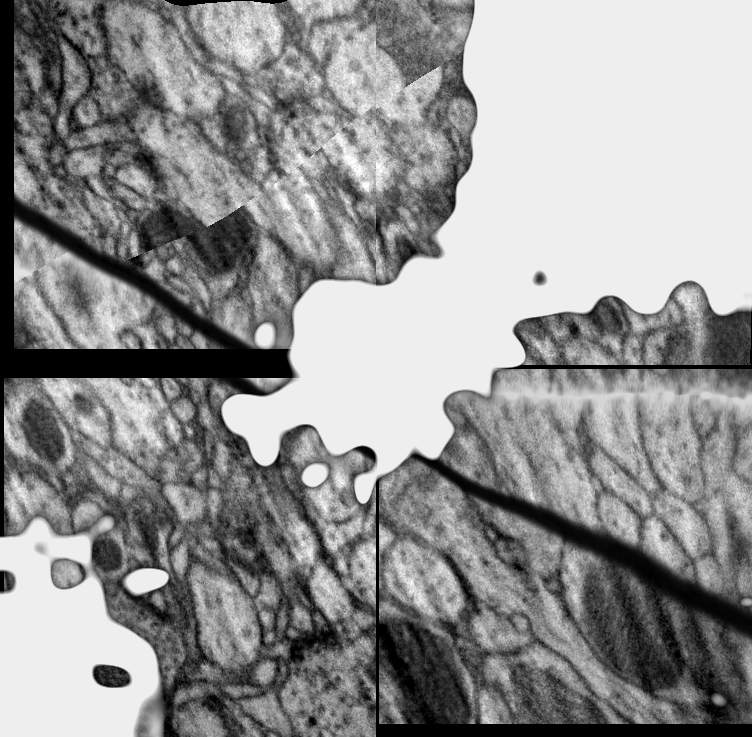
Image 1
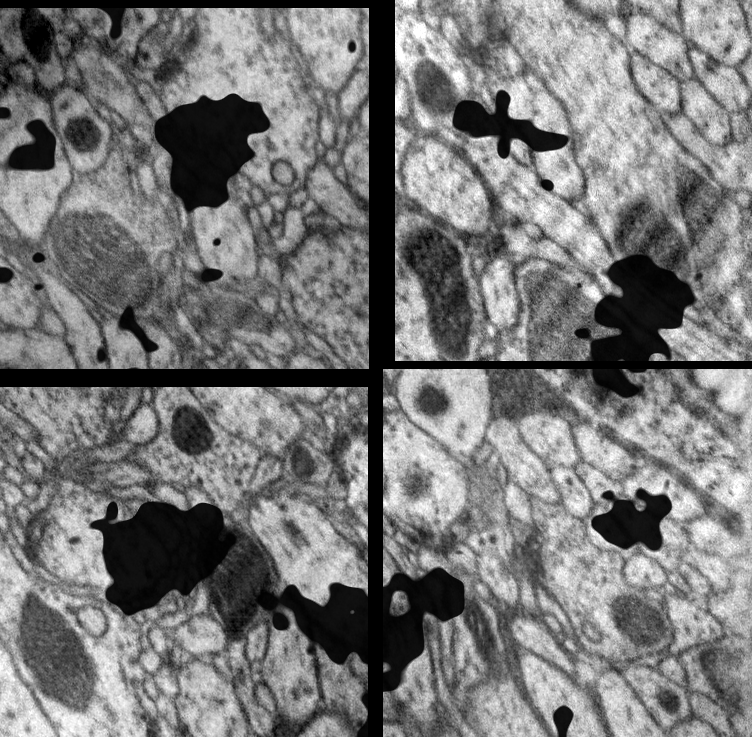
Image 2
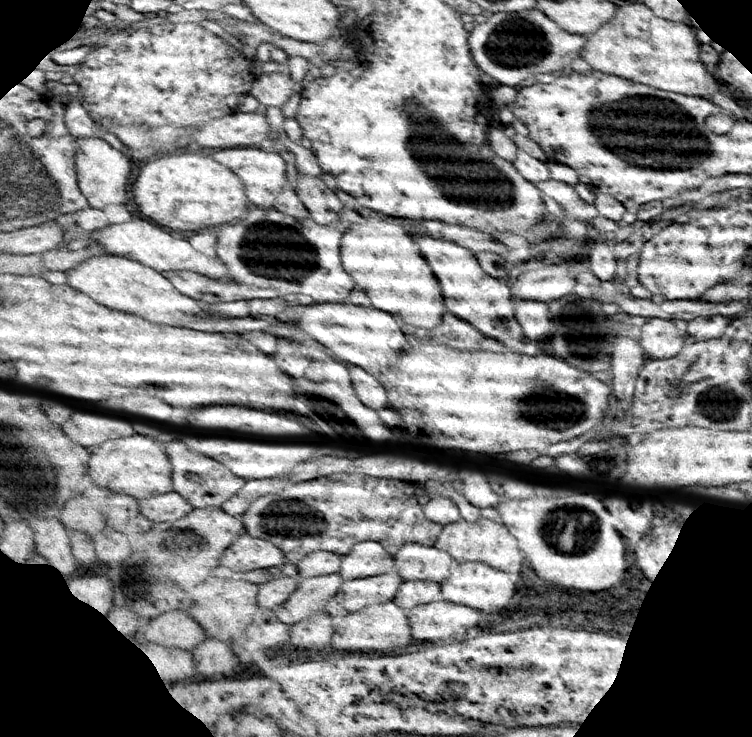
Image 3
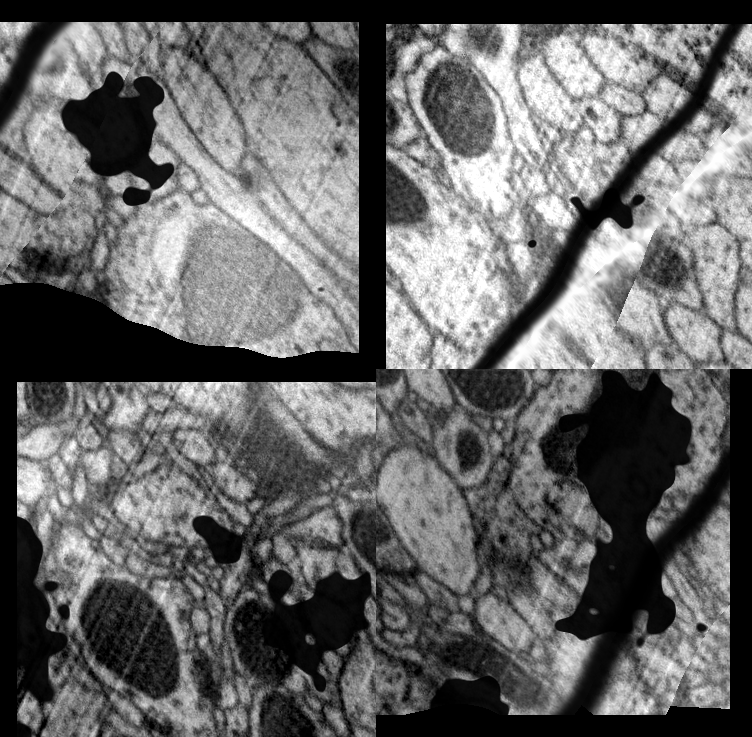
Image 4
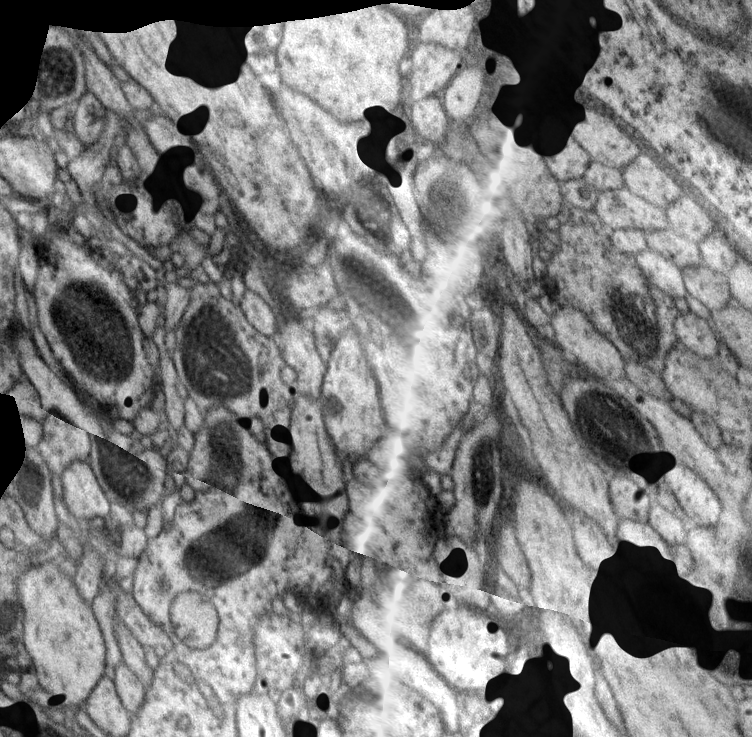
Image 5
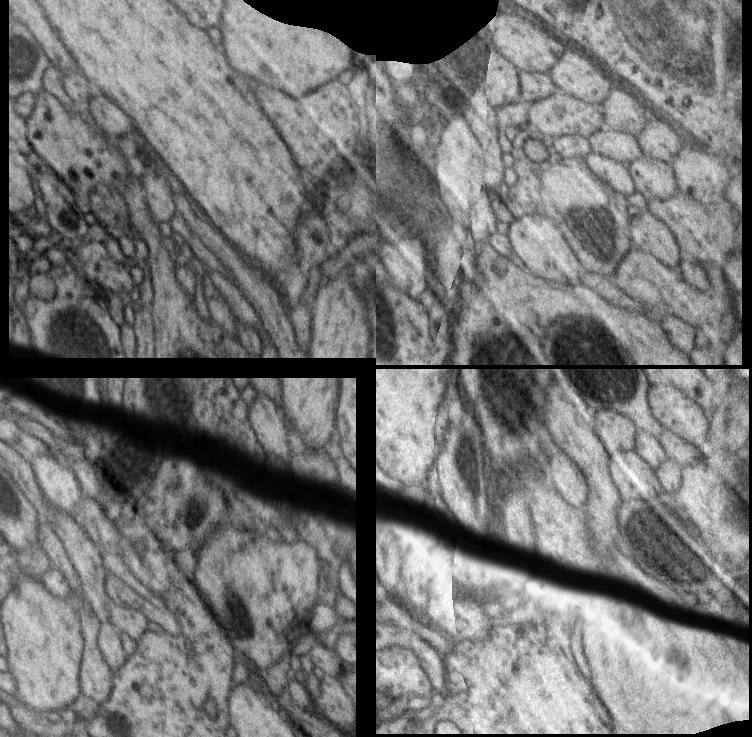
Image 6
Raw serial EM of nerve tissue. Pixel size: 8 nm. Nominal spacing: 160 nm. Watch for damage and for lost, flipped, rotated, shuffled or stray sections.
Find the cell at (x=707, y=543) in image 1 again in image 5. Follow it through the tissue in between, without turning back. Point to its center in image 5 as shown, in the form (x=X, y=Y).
(x=670, y=528)

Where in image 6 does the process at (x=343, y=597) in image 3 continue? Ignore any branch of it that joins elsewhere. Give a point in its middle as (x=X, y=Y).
(x=559, y=114)

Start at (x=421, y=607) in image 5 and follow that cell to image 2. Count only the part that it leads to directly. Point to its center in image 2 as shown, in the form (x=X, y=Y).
(x=364, y=156)

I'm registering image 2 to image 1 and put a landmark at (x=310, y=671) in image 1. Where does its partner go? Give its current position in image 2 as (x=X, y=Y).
(x=299, y=248)

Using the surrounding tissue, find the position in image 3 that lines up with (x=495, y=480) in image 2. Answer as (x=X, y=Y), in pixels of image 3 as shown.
(x=486, y=521)

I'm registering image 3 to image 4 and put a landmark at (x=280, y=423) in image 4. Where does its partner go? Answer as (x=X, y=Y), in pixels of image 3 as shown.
(x=676, y=402)

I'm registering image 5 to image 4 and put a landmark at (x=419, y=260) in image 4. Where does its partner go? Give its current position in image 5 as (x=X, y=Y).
(x=378, y=336)

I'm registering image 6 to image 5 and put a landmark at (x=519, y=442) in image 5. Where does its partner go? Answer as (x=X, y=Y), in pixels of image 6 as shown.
(x=497, y=373)

